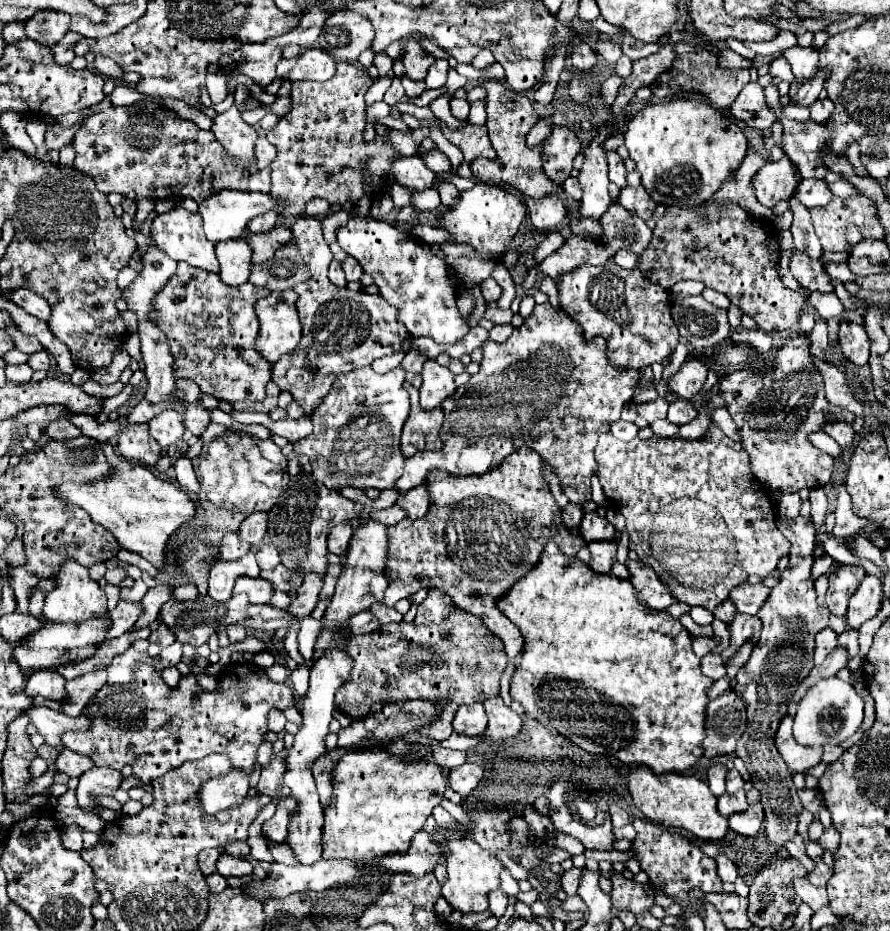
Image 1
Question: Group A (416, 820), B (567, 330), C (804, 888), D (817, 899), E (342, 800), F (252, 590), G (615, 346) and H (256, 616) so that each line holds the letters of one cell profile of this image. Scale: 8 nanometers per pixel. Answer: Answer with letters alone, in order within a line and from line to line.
A E
B
C D
F
G
H

